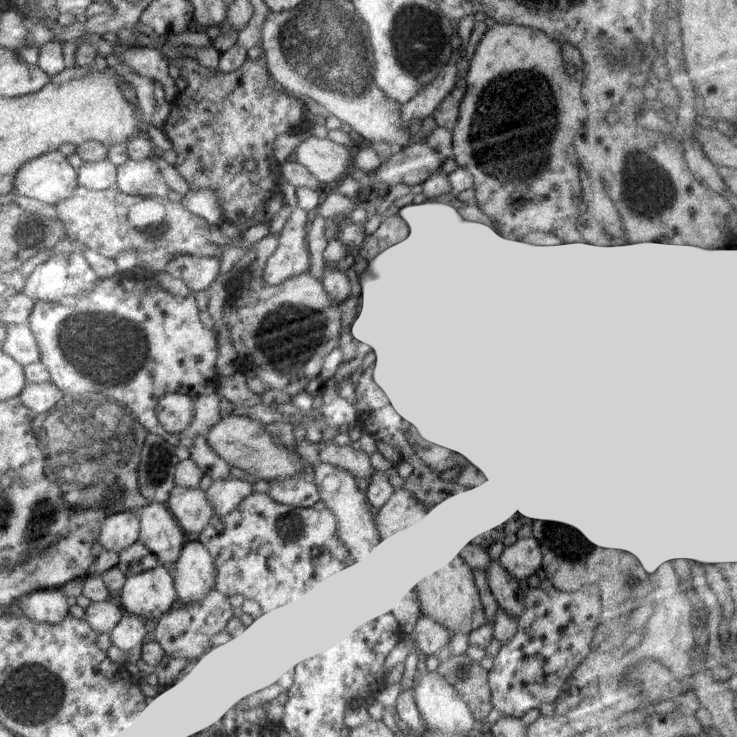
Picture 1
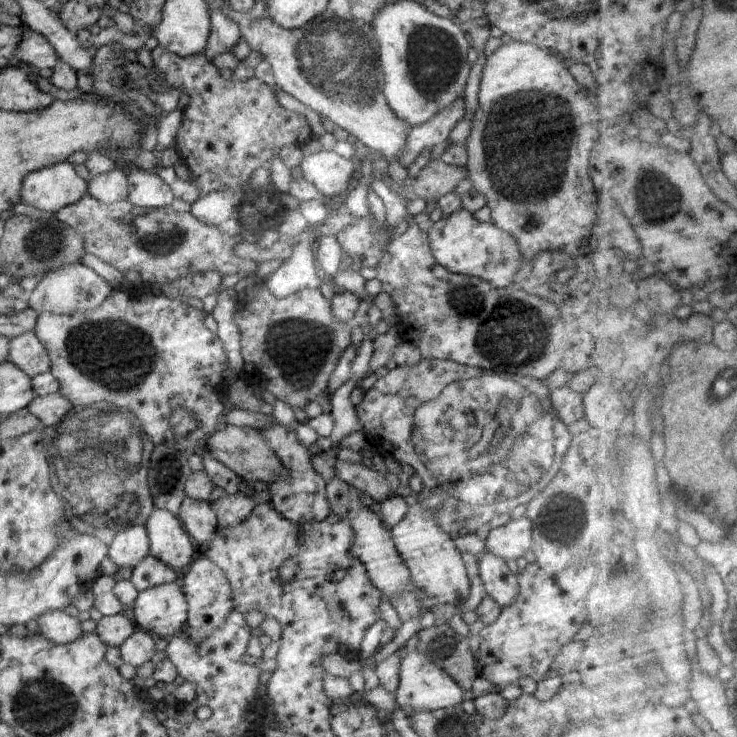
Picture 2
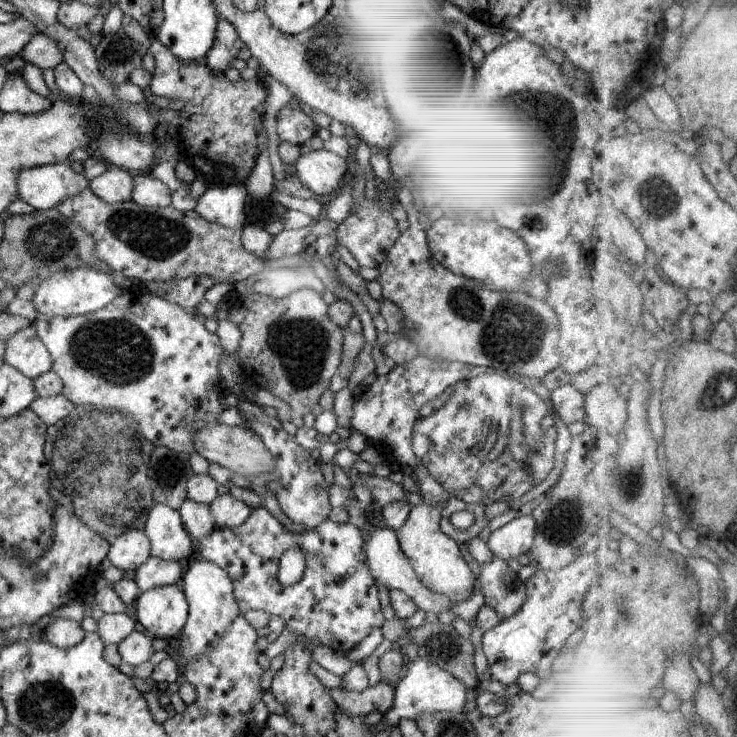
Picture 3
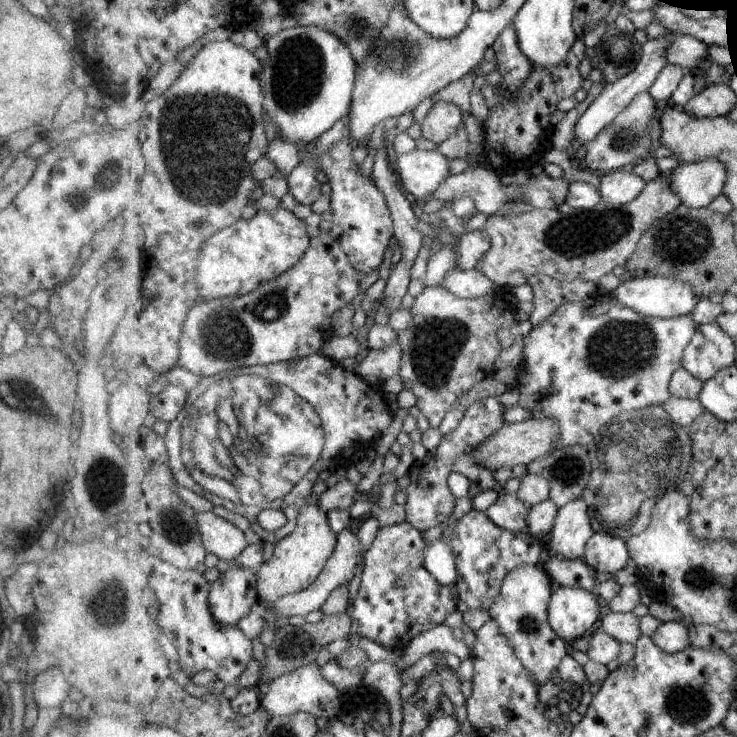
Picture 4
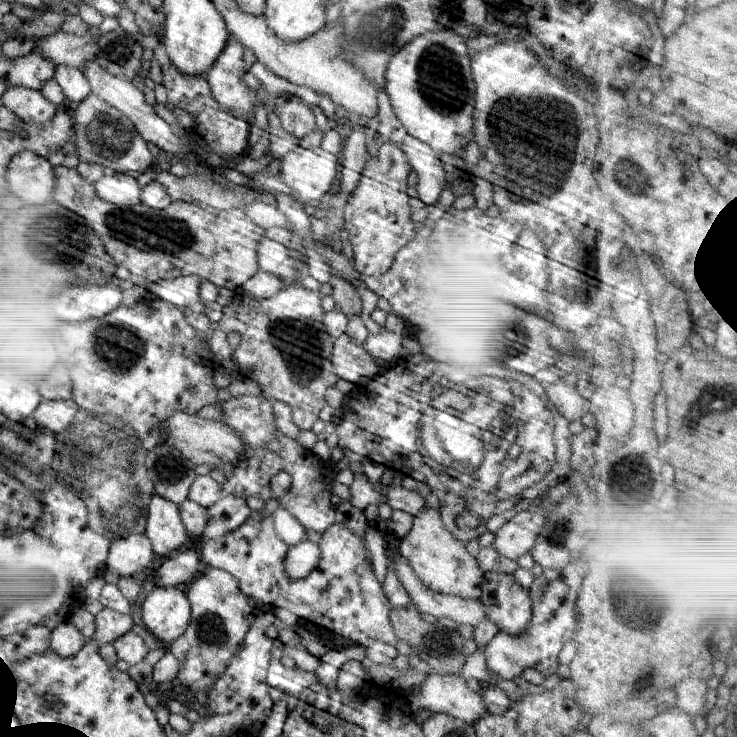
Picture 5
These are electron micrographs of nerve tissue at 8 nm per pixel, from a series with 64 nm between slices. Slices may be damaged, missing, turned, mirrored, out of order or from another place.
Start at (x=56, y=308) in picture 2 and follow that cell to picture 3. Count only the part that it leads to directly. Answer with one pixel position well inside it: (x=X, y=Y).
(x=77, y=293)

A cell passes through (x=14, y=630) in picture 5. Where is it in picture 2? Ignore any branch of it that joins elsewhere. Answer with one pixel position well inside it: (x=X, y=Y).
(x=15, y=598)

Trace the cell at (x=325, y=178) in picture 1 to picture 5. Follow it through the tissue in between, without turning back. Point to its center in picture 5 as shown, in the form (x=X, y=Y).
(x=310, y=172)

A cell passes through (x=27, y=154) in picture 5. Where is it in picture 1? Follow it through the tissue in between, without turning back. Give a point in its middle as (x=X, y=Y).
(x=50, y=178)

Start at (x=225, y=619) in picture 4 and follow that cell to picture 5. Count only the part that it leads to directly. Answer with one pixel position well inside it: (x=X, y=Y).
(x=507, y=603)

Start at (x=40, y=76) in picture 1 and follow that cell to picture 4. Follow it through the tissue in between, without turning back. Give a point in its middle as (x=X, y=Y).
(x=717, y=99)

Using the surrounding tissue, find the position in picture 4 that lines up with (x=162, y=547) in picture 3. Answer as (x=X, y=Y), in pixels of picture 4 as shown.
(x=574, y=547)

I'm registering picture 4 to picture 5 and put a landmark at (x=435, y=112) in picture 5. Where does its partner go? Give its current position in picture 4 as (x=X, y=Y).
(x=301, y=112)

